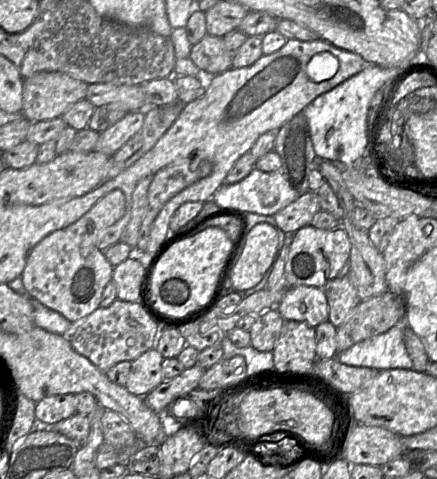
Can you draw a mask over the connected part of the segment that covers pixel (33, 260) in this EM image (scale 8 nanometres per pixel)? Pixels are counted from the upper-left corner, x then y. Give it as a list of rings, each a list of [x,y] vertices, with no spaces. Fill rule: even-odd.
[[[114,190],[98,201],[73,224],[44,237],[29,253],[21,274],[23,285],[30,297],[62,314],[72,323],[100,307],[104,288],[112,280],[114,267],[97,247],[100,231],[115,224],[125,213],[125,196]]]

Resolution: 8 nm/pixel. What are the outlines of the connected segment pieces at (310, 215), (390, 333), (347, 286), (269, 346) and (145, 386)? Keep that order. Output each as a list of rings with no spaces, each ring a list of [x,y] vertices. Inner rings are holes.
[[[307,191],[278,211],[274,217],[276,223],[287,234],[294,234],[300,228],[310,225],[317,212],[321,210],[318,193]]]
[[[406,315],[385,333],[358,342],[338,352],[336,359],[345,365],[376,370],[413,368],[413,361],[404,342]]]
[[[349,273],[344,277],[330,280],[323,287],[323,290],[328,302],[328,320],[338,328],[361,302],[361,299],[350,280]]]
[[[276,308],[261,313],[249,330],[251,345],[260,352],[272,352],[284,322]]]
[[[154,347],[131,361],[131,369],[125,388],[137,396],[145,396],[163,381],[164,357]]]

